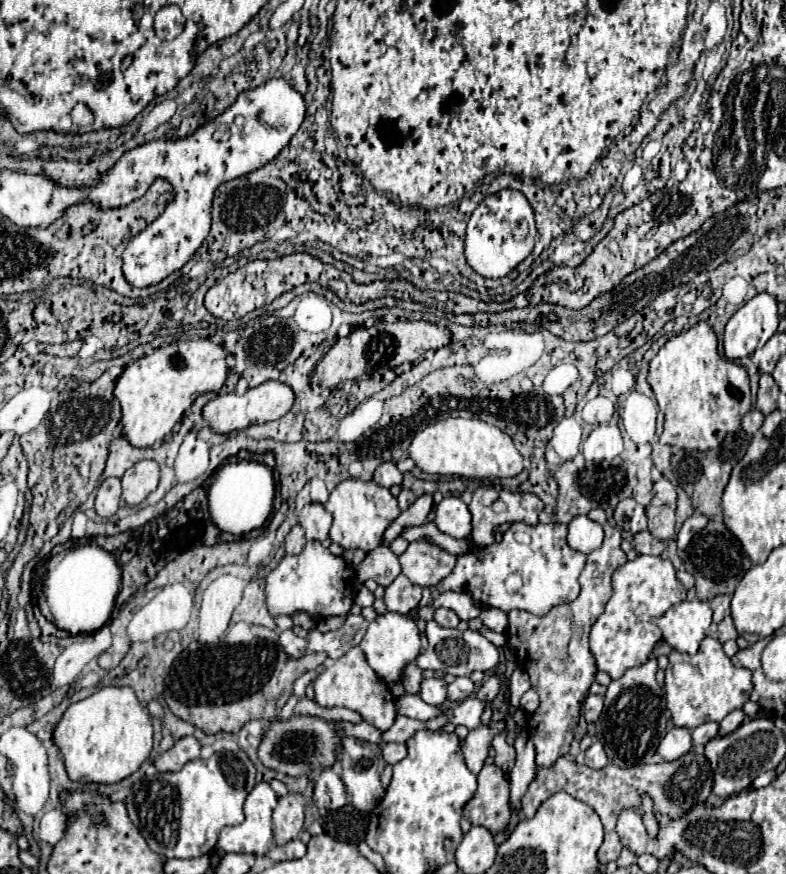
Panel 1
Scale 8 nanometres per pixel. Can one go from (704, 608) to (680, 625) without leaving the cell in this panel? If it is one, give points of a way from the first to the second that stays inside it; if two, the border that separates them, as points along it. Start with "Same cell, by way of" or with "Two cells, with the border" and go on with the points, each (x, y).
Same cell, by way of (692, 621)

